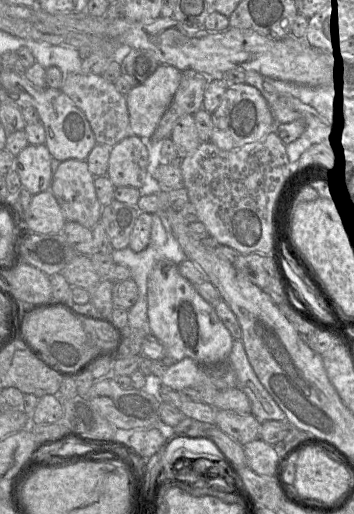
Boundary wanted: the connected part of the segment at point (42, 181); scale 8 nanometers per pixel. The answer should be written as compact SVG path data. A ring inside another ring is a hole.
M44 144L27 145L16 156L21 186L31 195L49 190L56 160Z

